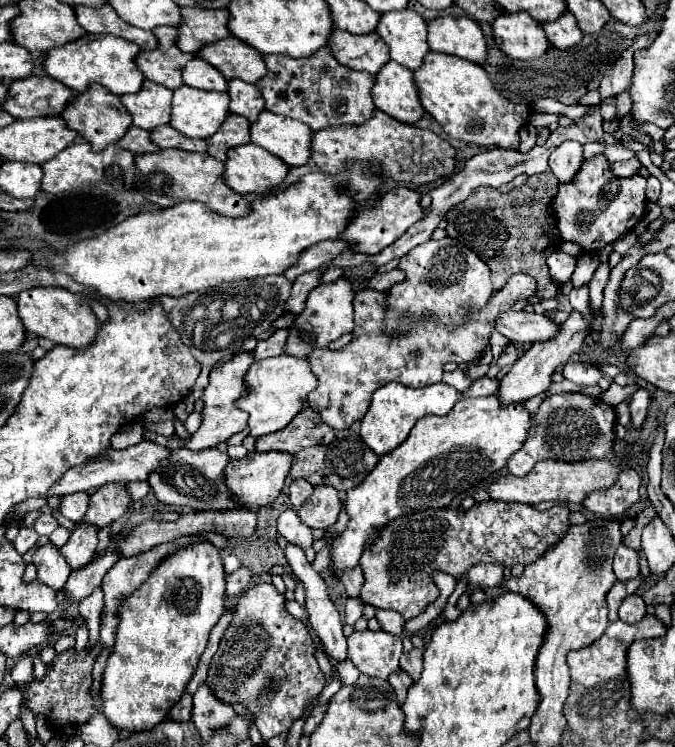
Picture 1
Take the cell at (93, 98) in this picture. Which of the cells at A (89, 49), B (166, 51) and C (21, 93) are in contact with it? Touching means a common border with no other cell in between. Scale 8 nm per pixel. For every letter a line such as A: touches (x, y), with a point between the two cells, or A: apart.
A: touches (101, 85)
B: apart
C: touches (66, 103)

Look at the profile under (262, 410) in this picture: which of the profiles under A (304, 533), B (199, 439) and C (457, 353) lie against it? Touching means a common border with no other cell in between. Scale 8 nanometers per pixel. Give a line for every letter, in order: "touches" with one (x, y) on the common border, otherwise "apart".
A: apart
B: touches (245, 395)
C: touches (314, 376)

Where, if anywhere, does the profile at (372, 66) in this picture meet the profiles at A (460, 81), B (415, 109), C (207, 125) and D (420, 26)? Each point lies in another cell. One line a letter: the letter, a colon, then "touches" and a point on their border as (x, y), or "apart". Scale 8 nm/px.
A: apart
B: touches (381, 66)
C: apart
D: touches (385, 44)

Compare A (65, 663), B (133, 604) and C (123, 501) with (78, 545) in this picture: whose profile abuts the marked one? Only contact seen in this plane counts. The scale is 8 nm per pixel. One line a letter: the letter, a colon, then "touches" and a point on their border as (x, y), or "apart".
A: apart
B: apart
C: touches (90, 525)

